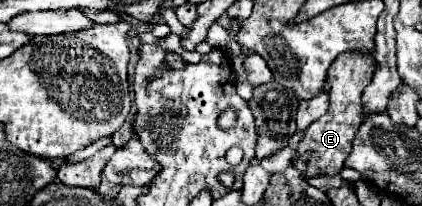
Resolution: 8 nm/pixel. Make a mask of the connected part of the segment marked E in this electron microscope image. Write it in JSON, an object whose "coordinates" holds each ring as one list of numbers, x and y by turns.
{"coordinates":[[343,52,331,64,327,74,327,86,325,86,329,92,329,110,303,132,303,140,299,142,299,148,297,148,297,154,303,154,307,150,313,152,309,158,309,168,303,174,305,178,317,176,317,174,333,176,341,172,343,162,351,152,351,142,355,138,355,132,365,120,361,94,365,86,371,82,375,68,377,66,375,66,373,54,363,54,363,52]]}

